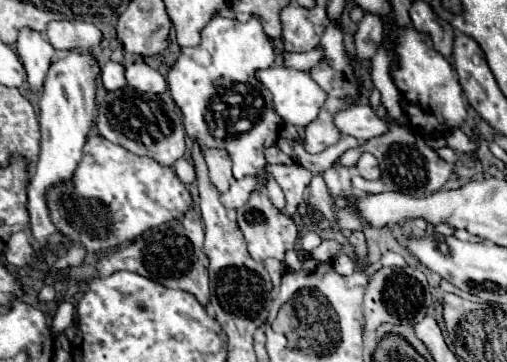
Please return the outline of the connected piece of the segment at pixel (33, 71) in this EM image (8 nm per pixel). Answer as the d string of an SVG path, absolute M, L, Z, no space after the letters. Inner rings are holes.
M21 30L17 40L17 56L25 66L31 92L43 90L43 80L53 62L55 48L35 30Z

